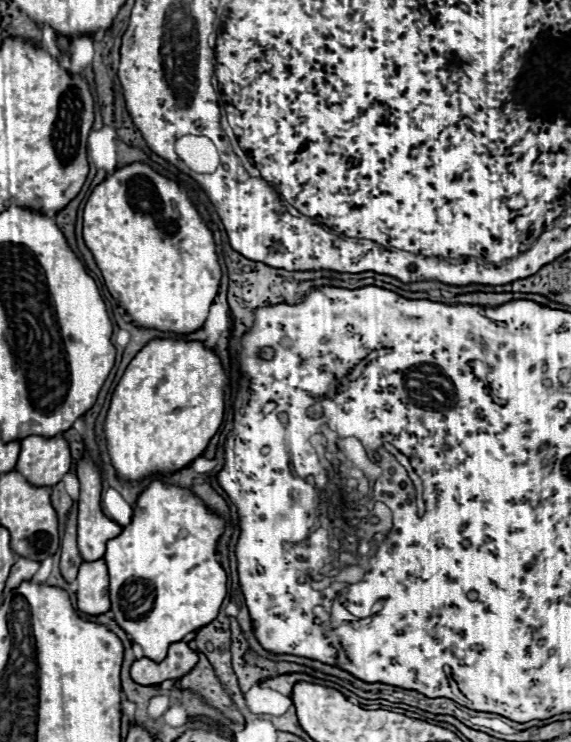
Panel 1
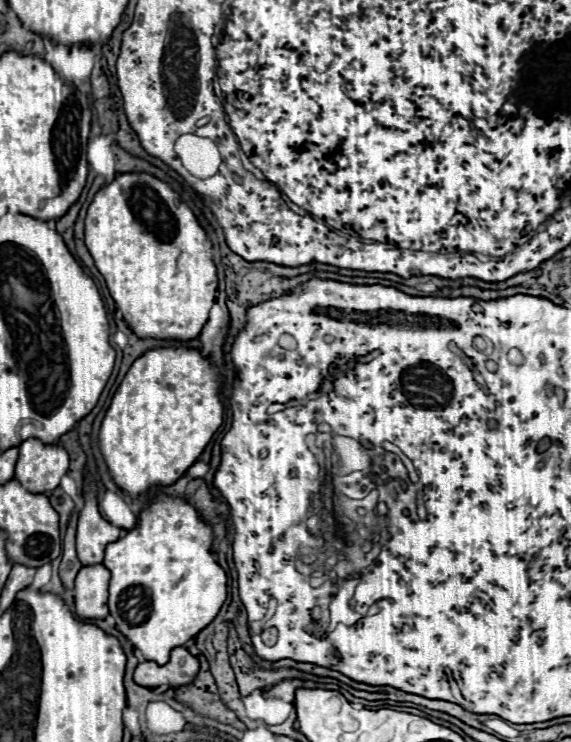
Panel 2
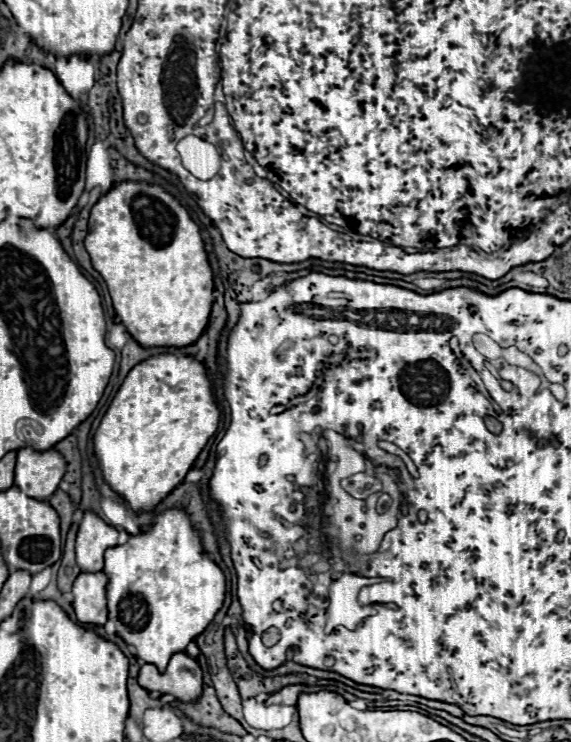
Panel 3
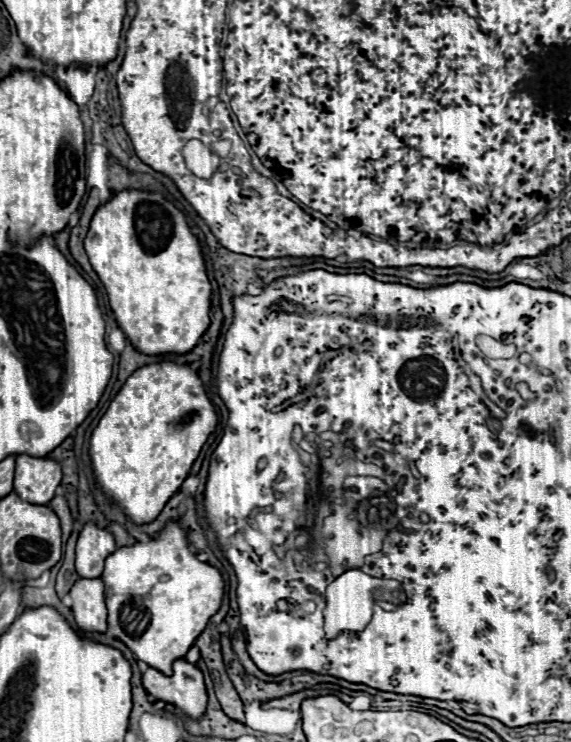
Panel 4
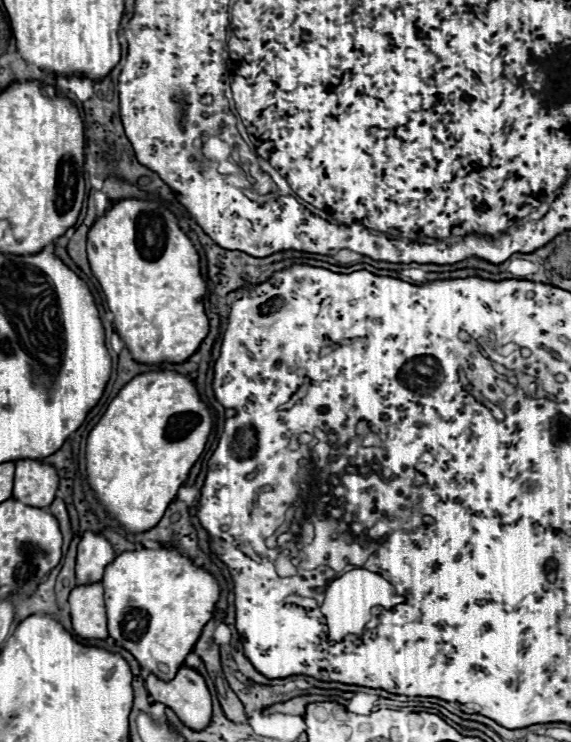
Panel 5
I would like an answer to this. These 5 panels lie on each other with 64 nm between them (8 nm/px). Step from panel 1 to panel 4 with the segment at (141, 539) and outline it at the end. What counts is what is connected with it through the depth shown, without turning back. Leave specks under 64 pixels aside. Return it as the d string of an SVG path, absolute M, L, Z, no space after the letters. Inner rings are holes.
M178 522L166 524L148 544L136 542L110 554L102 580L106 584L108 626L114 638L124 642L138 660L166 676L172 674L174 658L186 656L208 620L218 612L224 594L220 572L196 560Z

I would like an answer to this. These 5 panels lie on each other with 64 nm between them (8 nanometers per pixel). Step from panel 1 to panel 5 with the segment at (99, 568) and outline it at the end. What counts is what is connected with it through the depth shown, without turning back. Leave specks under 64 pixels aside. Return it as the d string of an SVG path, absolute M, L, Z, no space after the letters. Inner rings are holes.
M102 584L76 586L70 592L70 616L76 636L86 640L106 640L106 610L102 598Z

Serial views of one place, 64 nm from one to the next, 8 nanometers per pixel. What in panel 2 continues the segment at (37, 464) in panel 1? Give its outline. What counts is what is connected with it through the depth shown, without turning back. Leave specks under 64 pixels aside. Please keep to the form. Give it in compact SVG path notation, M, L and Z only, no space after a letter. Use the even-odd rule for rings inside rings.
M36 438L20 446L14 478L32 494L46 494L58 488L60 478L68 472L68 454L58 444L42 444Z

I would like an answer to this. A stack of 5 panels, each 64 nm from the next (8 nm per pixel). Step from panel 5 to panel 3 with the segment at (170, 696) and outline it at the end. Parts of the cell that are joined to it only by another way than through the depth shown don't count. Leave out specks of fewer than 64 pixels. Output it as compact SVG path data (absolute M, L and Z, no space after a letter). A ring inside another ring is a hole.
M178 652L170 658L166 672L158 672L154 664L144 664L138 674L142 688L160 694L172 694L176 700L194 704L202 696L202 670L196 660Z

